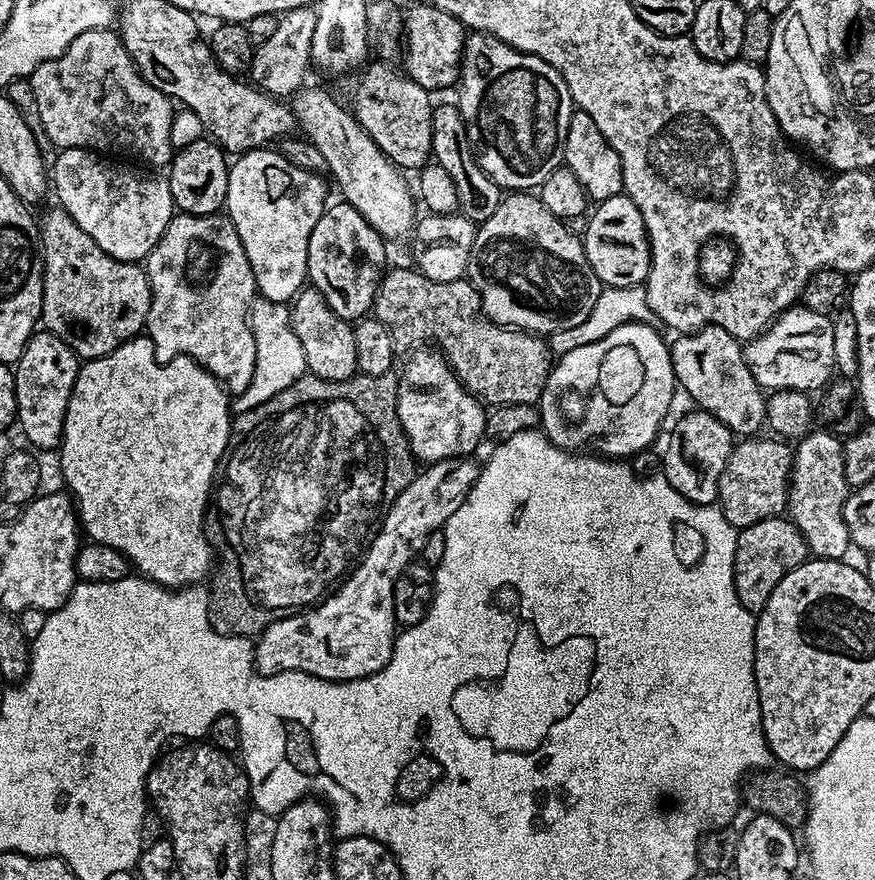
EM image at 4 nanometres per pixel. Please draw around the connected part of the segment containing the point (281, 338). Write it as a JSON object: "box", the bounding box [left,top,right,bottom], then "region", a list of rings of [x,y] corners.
{"box":[234,298,306,413],"region":[[[257,298],[252,301],[250,323],[256,351],[254,378],[250,378],[250,386],[246,386],[246,390],[235,397],[234,408],[237,413],[254,410],[262,406],[262,402],[270,402],[274,394],[282,394],[286,386],[293,384],[306,372],[306,354],[302,354],[302,342],[298,342],[298,334],[294,334],[292,329],[292,314],[288,304]]]}

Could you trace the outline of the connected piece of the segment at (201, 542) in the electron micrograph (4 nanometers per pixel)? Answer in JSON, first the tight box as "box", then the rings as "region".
{"box":[58,334,234,589],"region":[[[141,334],[133,340],[127,340],[125,344],[118,346],[105,356],[84,360],[80,365],[78,378],[74,382],[74,390],[68,399],[64,419],[64,437],[60,440],[58,449],[60,472],[64,475],[65,486],[63,487],[67,489],[74,501],[83,535],[91,543],[105,544],[118,550],[130,561],[131,567],[141,577],[147,577],[154,583],[163,584],[170,589],[199,585],[204,580],[203,576],[207,577],[214,568],[214,549],[206,531],[206,513],[210,508],[210,497],[220,461],[224,459],[224,451],[232,433],[233,419],[234,412],[230,407],[229,393],[211,372],[206,371],[197,360],[191,360],[189,356],[175,356],[170,361],[162,362],[157,358],[152,341],[147,335]]]}

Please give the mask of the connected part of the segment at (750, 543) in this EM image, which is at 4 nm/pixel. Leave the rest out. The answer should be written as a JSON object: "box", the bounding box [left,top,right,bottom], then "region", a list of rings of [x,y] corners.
{"box":[734,515,809,614],"region":[[[783,515],[770,516],[739,529],[734,554],[734,584],[738,602],[747,612],[759,614],[764,609],[774,586],[798,564],[809,559],[808,543],[799,526]]]}

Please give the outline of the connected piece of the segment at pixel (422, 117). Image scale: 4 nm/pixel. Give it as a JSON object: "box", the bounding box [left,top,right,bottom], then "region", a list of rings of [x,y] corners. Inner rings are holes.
{"box":[352,63,434,171],"region":[[[369,63],[359,73],[360,82],[352,98],[353,116],[394,165],[405,171],[419,170],[432,156],[434,102],[431,93],[418,86],[407,73],[398,68],[397,71],[389,63],[379,63]]]}

